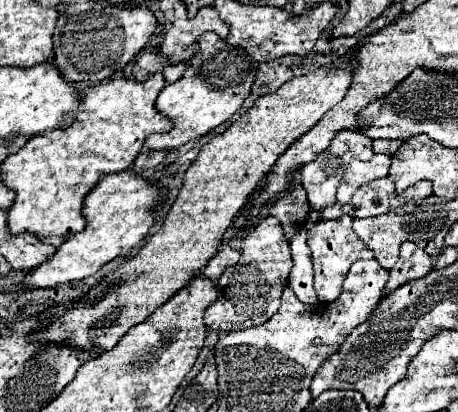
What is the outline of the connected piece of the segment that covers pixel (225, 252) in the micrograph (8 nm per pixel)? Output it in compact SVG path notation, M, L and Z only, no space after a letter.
M223 242L223 244L219 246L217 254L209 260L209 264L207 264L201 272L203 272L203 276L207 276L209 280L217 282L219 276L223 274L223 270L225 270L227 266L237 264L237 260L239 260L239 250L235 250L235 248L231 248L229 244Z

